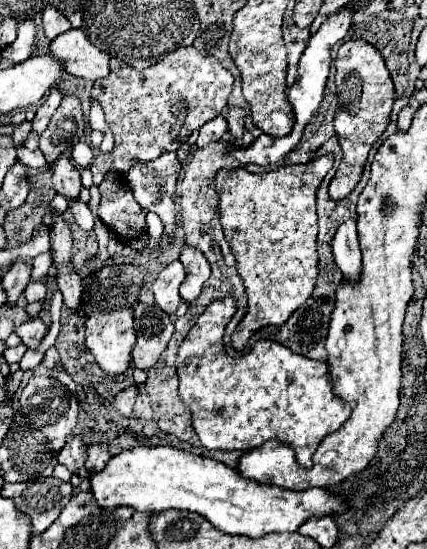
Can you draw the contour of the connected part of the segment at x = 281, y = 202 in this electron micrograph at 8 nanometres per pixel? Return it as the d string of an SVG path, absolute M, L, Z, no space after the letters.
M323 154L307 164L281 166L273 172L251 174L245 168L237 170L221 170L215 176L215 192L217 192L217 216L223 224L223 232L231 254L237 262L237 274L243 280L247 292L247 312L231 336L231 344L237 352L241 352L249 340L249 336L265 326L285 324L287 318L311 296L315 278L317 278L317 214L315 214L315 192L325 174L333 166L333 154Z

